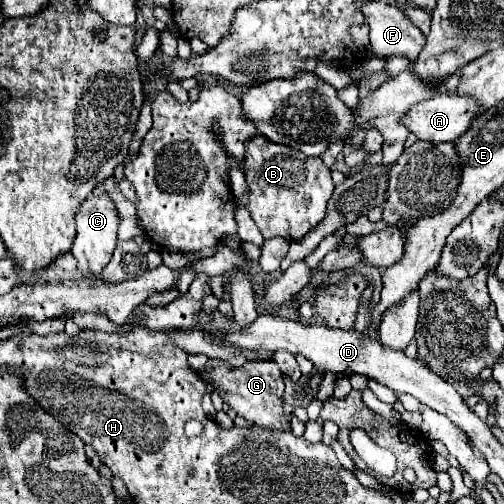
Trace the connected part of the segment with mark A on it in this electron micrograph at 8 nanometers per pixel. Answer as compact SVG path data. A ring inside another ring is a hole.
M438 94L434 98L428 98L410 106L410 110L400 118L400 124L406 126L408 132L412 132L418 140L426 140L432 144L454 142L468 130L468 124L472 122L476 112L478 112L478 104L470 96L464 98L458 94Z

